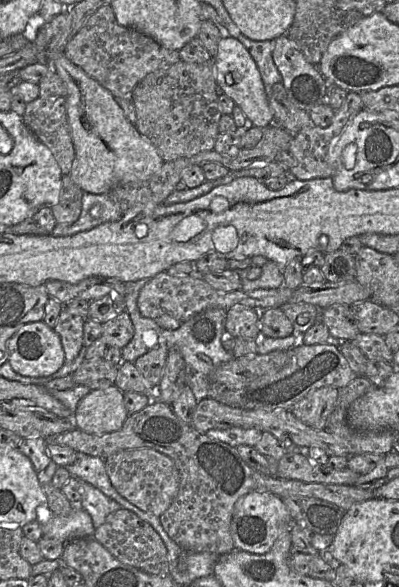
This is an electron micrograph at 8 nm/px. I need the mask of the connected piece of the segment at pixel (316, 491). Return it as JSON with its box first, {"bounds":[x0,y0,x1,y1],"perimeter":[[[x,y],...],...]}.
{"bounds":[47,399,376,555],"perimeter":[[[153,399],[142,410],[129,414],[117,431],[94,435],[75,427],[47,439],[48,443],[66,445],[76,452],[102,459],[122,450],[139,448],[151,448],[169,456],[179,471],[179,489],[159,520],[168,536],[183,550],[190,552],[224,555],[235,549],[230,532],[234,505],[250,491],[269,491],[281,499],[290,496],[318,498],[337,505],[344,512],[356,503],[376,498],[374,489],[355,485],[305,483],[263,475],[239,456],[236,447],[200,433],[178,418],[169,404],[158,399]]]}

